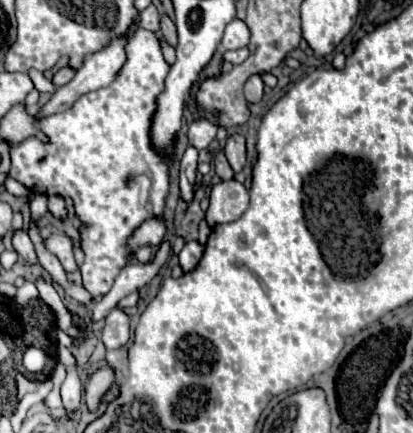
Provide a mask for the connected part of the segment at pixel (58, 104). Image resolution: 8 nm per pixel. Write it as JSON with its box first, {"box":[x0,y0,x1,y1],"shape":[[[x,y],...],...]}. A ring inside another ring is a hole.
{"box":[35,39,125,121],"shape":[[[123,39],[109,43],[105,51],[89,55],[83,67],[75,73],[75,77],[65,87],[59,87],[51,95],[51,99],[41,107],[41,111],[35,115],[35,121],[69,109],[83,93],[95,91],[99,87],[107,87],[113,81],[113,75],[117,75],[117,71],[121,69],[121,63],[125,63]]]}

